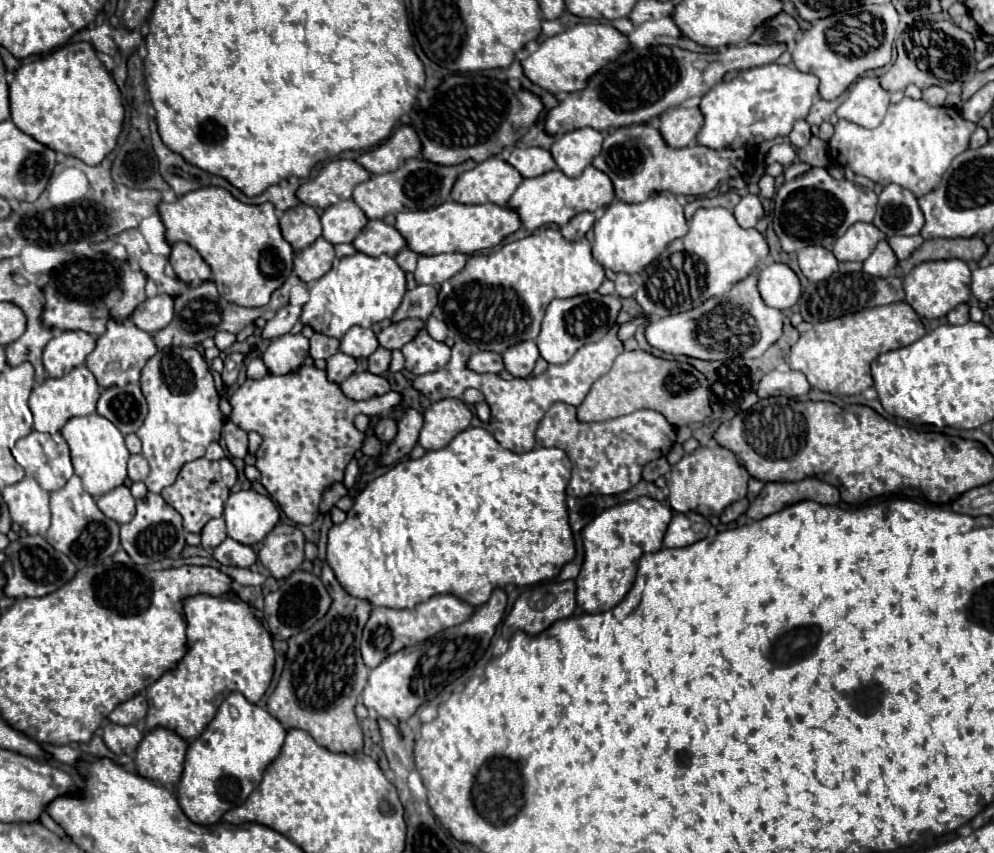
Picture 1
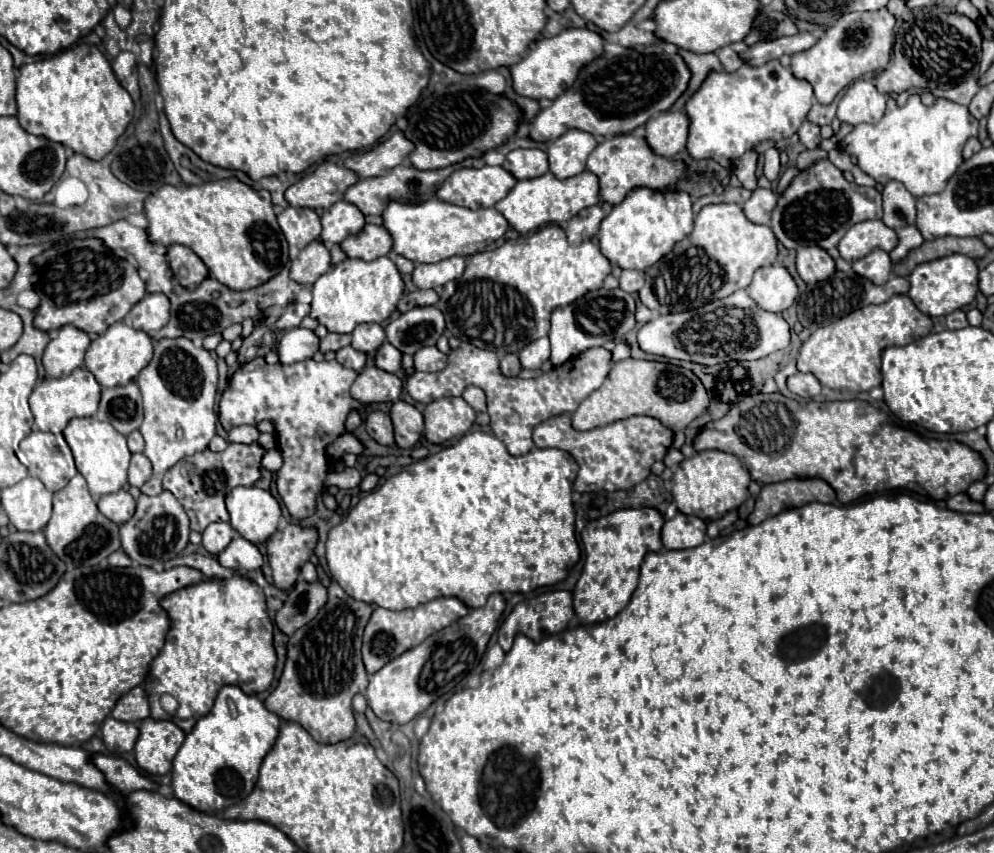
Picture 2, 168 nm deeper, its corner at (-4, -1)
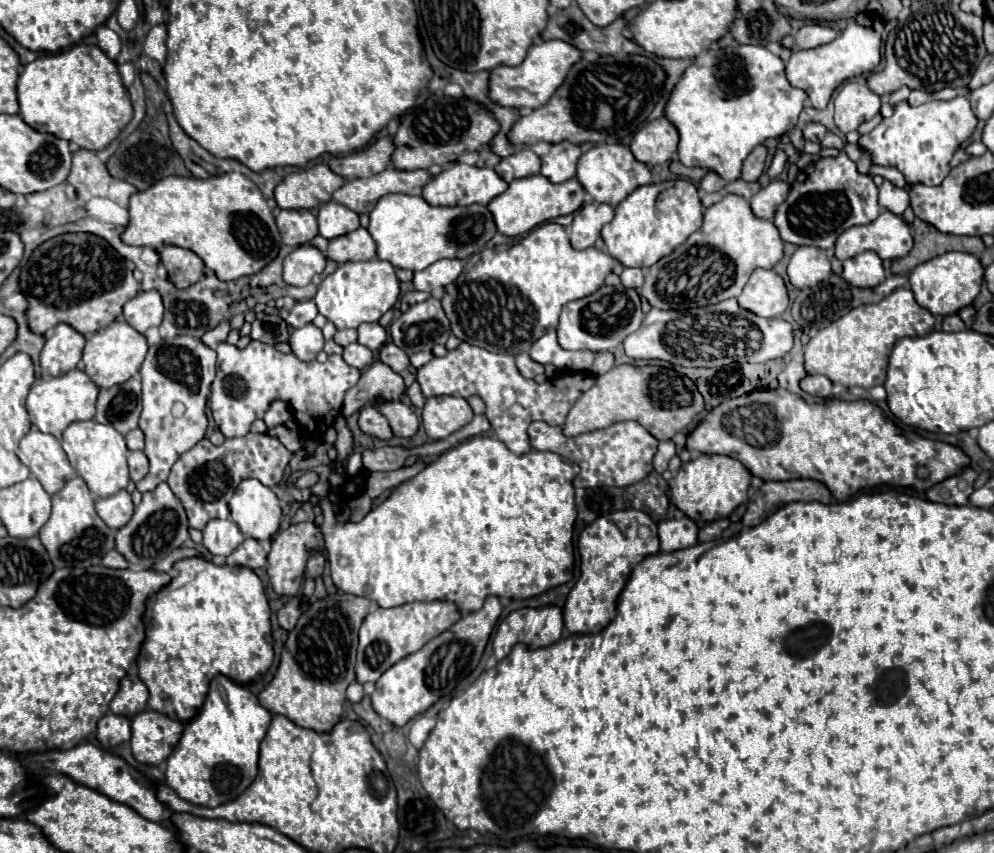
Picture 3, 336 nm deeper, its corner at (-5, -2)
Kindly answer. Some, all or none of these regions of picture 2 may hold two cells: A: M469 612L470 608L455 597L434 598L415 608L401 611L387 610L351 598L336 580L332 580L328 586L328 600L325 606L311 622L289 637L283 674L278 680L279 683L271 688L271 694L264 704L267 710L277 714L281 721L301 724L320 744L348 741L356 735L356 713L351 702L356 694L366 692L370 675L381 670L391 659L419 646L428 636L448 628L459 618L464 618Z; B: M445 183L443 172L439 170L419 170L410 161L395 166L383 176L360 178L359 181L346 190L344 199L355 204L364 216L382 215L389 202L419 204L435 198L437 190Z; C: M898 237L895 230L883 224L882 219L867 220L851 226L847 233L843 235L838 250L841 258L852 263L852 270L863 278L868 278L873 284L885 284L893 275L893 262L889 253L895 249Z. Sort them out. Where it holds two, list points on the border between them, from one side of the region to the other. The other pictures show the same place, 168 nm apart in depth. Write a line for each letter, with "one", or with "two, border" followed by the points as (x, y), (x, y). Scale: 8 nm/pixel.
A: two, border (375, 606), (363, 630), (360, 650), (364, 668), (370, 674)
B: one
C: two, border (887, 252), (884, 249), (876, 248), (851, 262)

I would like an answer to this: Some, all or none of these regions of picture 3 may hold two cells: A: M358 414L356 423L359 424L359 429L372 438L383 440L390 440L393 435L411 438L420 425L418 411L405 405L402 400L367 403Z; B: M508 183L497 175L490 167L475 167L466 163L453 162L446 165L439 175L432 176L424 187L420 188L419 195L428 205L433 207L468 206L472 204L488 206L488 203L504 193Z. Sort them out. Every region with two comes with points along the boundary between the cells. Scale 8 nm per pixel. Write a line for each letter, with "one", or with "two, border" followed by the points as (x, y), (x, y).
A: two, border (374, 403), (375, 408), (386, 419), (393, 434)
B: one

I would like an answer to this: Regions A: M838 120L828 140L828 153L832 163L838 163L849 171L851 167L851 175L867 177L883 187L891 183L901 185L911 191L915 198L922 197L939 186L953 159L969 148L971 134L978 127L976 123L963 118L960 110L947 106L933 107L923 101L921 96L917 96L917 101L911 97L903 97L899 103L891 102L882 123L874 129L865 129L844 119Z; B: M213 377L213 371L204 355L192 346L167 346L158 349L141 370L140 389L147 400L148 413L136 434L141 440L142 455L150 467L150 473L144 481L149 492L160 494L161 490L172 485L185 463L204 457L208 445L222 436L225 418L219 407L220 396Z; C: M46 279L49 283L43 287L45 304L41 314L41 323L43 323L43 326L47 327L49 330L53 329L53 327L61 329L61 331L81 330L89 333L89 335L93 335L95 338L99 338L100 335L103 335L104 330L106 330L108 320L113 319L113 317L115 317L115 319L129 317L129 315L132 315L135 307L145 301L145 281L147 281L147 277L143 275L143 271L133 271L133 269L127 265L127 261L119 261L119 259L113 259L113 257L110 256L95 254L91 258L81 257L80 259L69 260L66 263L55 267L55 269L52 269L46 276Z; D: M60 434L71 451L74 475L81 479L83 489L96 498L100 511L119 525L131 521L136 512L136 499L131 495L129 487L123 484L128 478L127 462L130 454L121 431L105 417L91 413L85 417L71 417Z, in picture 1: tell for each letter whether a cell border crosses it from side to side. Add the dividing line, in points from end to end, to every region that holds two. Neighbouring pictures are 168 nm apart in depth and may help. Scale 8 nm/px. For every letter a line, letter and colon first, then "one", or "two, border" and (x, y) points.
A: one
B: one
C: one
D: two, border (123, 484), (115, 486), (96, 498)

